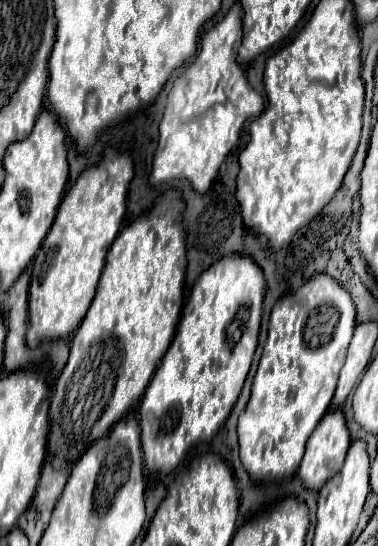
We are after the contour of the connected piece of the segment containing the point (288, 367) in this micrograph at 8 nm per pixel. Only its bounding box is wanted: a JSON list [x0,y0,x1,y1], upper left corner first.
[238,273,356,479]

